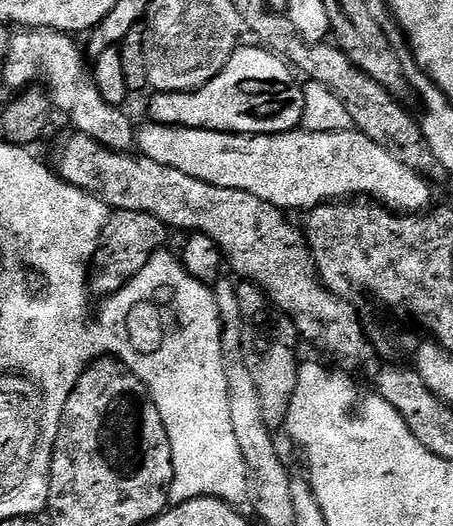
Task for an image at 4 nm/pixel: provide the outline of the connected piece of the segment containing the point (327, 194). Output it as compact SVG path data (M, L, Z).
M146 123L136 133L136 149L139 154L164 167L176 167L192 179L212 183L216 187L228 187L248 191L256 199L264 199L278 209L302 209L309 211L318 205L333 203L343 199L373 199L377 204L399 213L421 213L431 208L430 185L425 176L410 167L404 167L400 159L392 159L380 143L372 143L368 135L357 131L342 133L314 134L305 131L293 133L217 133L211 129L181 129L175 125Z

